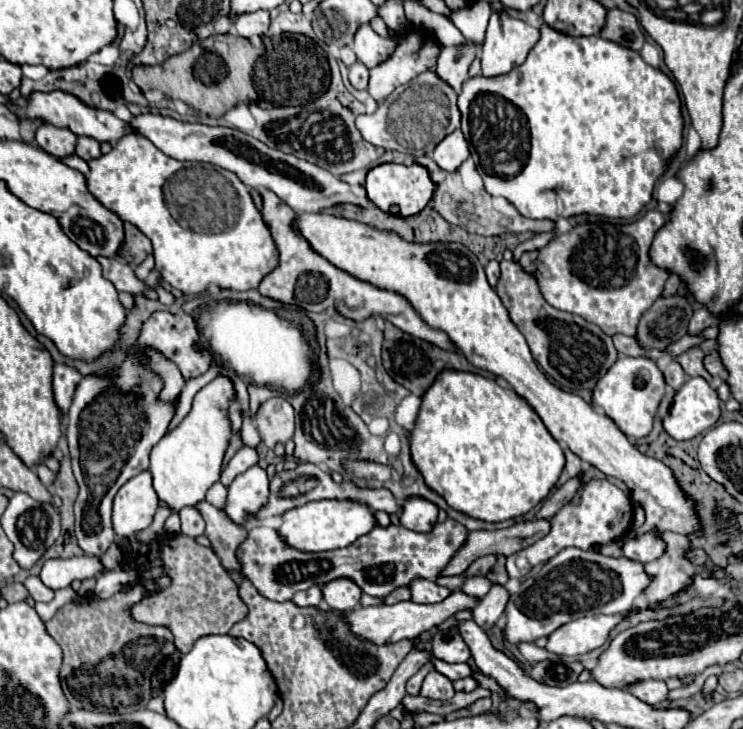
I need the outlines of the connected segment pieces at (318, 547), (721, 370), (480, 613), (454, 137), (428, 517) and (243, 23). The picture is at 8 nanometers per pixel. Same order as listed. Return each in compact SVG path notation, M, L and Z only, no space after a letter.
M311 501L307 505L295 507L283 515L283 525L279 527L279 533L287 539L287 543L295 549L317 553L317 551L329 551L339 549L355 543L359 537L367 535L377 525L375 513L367 509L361 501Z
M717 351L707 353L707 355L703 357L703 365L705 365L705 369L707 369L713 377L719 377L719 379L727 381L727 369L725 369L725 365L721 363L721 357L719 357Z
M491 585L487 597L473 607L473 619L481 629L491 629L503 615L509 601L509 591L503 585Z
M461 129L453 131L447 135L433 151L433 161L443 169L443 171L457 171L465 159L469 159L469 145L467 139L463 137Z
M411 497L403 503L401 513L401 525L417 531L417 533L429 533L437 521L437 507L431 501Z
M255 11L255 13L241 13L235 17L235 33L241 37L261 37L269 27L269 11Z

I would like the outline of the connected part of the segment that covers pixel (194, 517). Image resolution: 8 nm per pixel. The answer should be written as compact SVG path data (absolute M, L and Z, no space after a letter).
M183 507L179 511L181 517L181 533L187 537L199 537L205 533L205 521L195 507Z

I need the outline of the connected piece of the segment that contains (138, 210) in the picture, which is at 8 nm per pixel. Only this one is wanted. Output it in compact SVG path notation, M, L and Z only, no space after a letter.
M125 135L113 145L111 153L89 161L89 167L91 167L91 173L87 177L89 191L109 211L113 211L123 221L135 225L141 233L145 233L153 241L155 269L171 287L183 291L185 295L199 295L209 283L217 283L219 287L239 291L255 289L263 279L263 275L267 275L277 265L277 249L269 235L269 229L263 223L261 213L255 209L247 187L243 183L237 183L233 173L205 163L181 163L177 159L171 159L165 153L161 153L155 145L151 145L147 137L139 135Z

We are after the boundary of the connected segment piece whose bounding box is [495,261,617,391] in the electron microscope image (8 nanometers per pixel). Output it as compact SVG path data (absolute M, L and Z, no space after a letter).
M501 261L501 277L495 291L507 307L511 321L525 335L533 359L557 387L565 391L591 391L617 361L613 339L583 317L551 307L539 289L537 277L527 273L517 261Z

